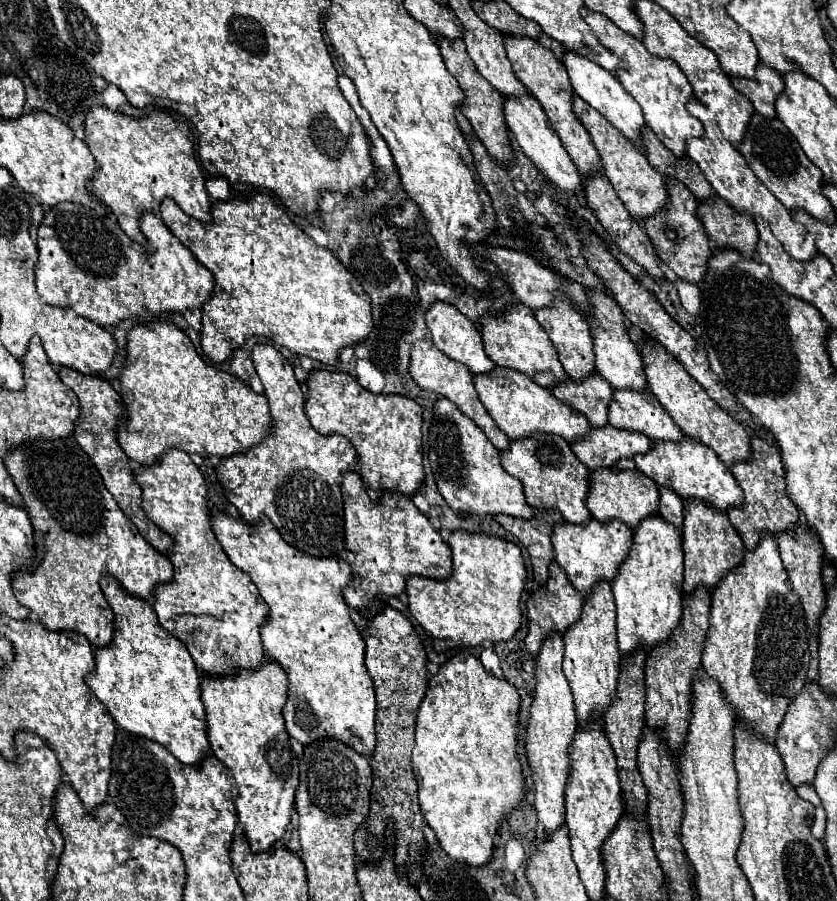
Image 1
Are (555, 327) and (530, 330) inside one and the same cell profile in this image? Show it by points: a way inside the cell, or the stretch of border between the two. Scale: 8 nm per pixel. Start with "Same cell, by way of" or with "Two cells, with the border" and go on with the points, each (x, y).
Two cells, with the border (534, 311), (535, 318), (539, 321), (541, 328), (545, 330), (549, 335), (550, 341), (555, 345), (559, 360), (569, 378)

